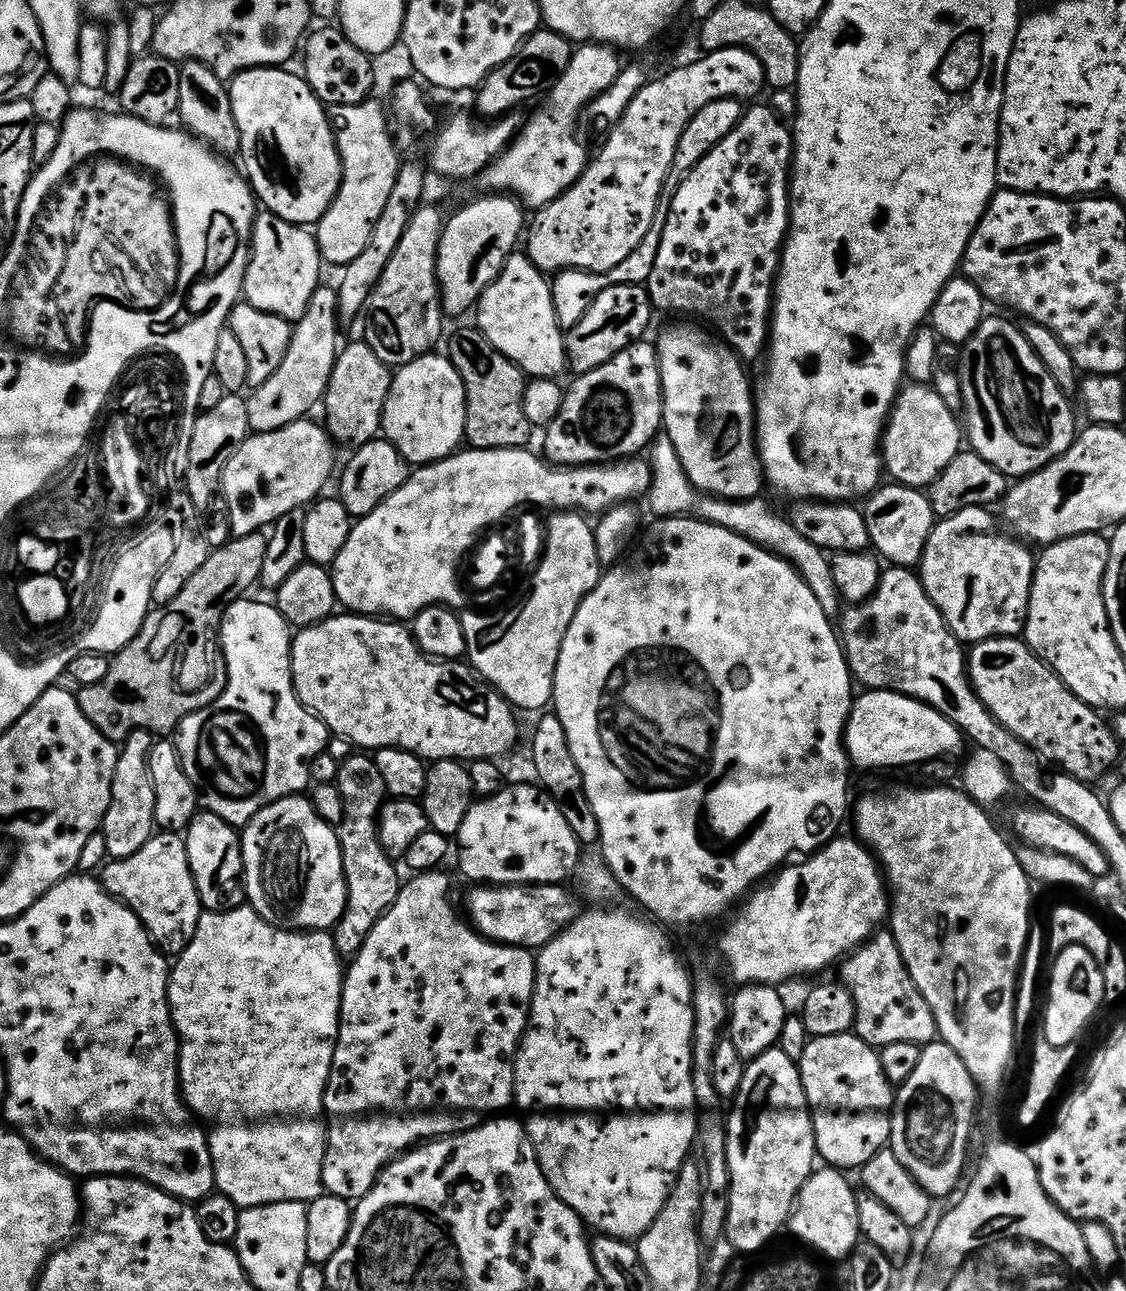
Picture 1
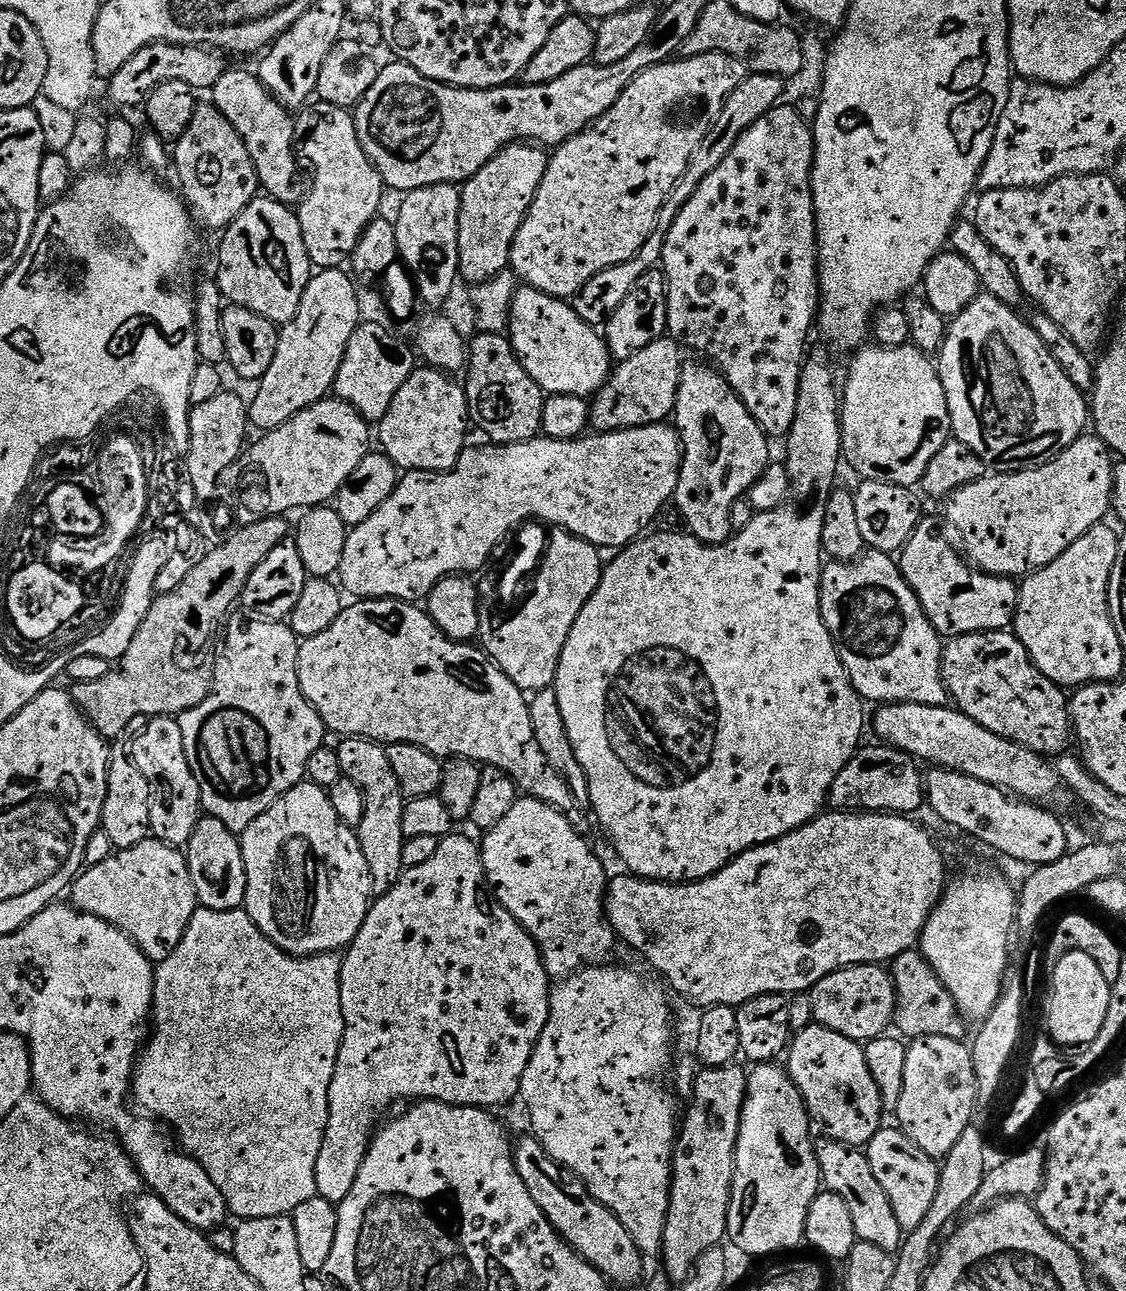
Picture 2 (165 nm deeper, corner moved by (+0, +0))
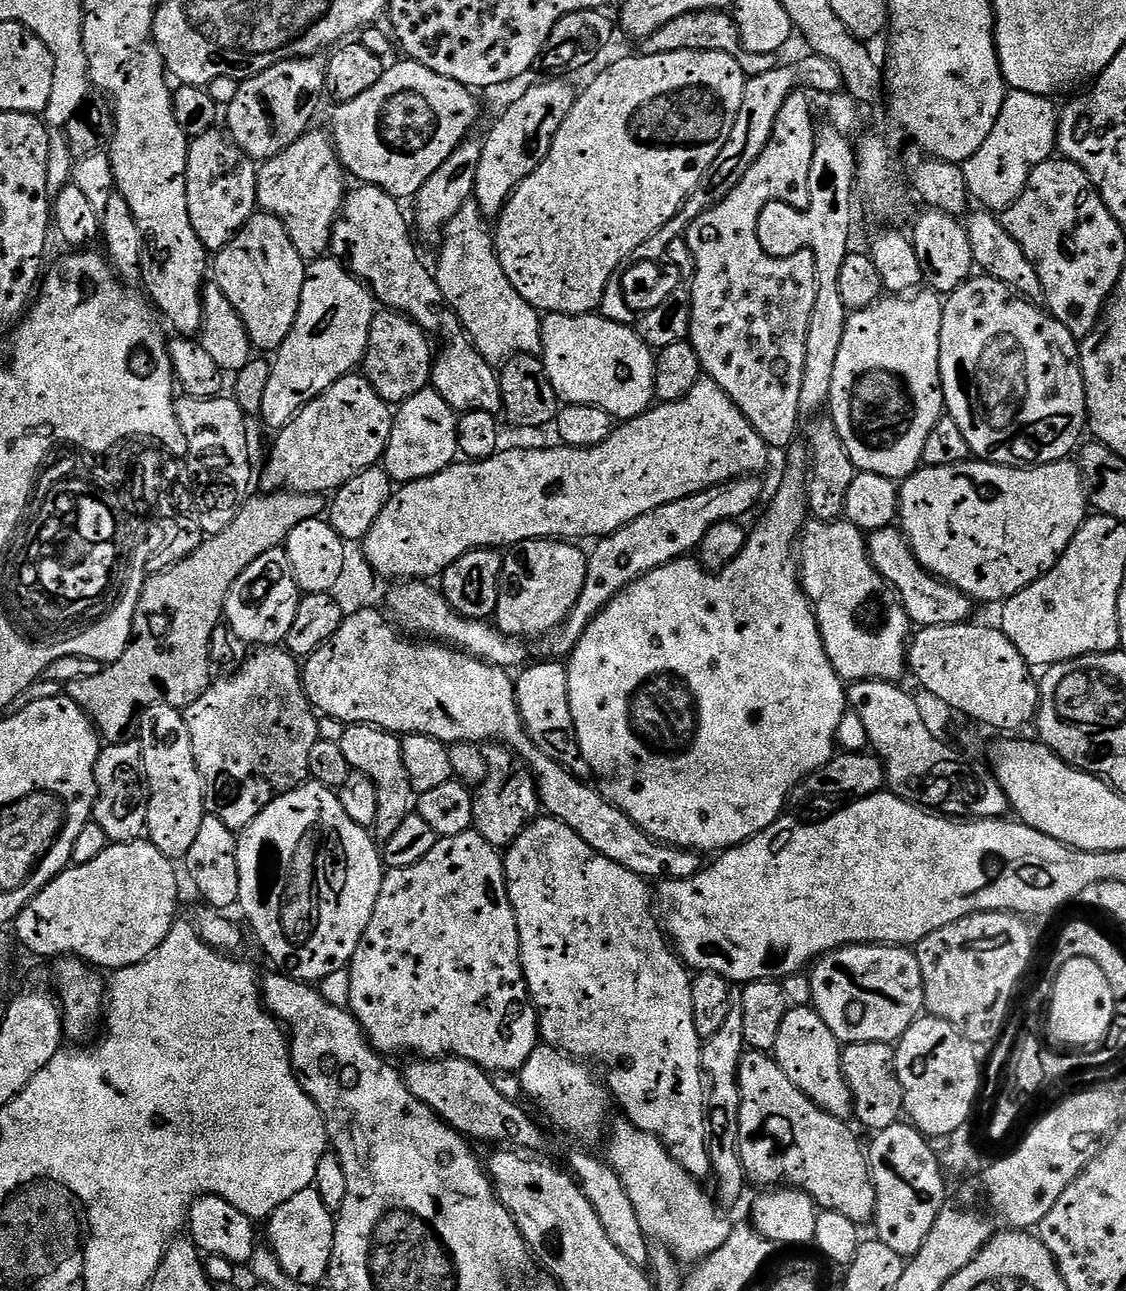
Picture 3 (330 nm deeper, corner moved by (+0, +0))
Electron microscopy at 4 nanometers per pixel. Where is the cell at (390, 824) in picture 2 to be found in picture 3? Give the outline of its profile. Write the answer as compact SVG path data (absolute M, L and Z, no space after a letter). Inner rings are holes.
M350 724L339 742L342 754L346 754L346 762L353 772L366 774L366 778L370 778L370 782L374 782L378 790L378 818L374 832L384 842L398 830L398 826L402 826L404 819L414 812L414 793L410 778L406 774L406 766L402 762L400 741L401 737L395 732L387 732L369 724Z

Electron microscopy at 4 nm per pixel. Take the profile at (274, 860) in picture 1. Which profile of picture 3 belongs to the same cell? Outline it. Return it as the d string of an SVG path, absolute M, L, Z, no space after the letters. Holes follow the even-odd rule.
M315 782L302 783L297 788L291 788L290 791L283 792L281 796L274 797L270 806L266 806L266 810L262 810L262 814L258 814L258 818L254 818L254 822L250 822L239 833L236 842L238 890L240 891L238 908L239 911L244 911L244 916L248 919L253 934L260 939L265 954L280 967L277 969L281 973L301 982L322 982L330 974L338 974L351 965L354 950L358 950L358 942L362 942L362 934L366 930L366 926L370 926L370 918L374 914L374 906L378 902L378 894L382 890L386 871L381 849L375 843L377 844L377 841L374 839L373 833L367 828L358 826L358 822L354 822L350 819L350 814L346 814L346 810L342 810L339 795L325 784Z

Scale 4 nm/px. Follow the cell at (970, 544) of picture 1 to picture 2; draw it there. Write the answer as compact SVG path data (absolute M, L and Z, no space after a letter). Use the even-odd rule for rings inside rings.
M925 515L918 522L914 534L910 534L906 546L898 553L900 573L906 578L910 590L914 590L918 602L922 602L922 610L930 618L934 630L941 637L951 638L971 632L1003 632L1011 629L1020 597L1017 581L1007 576L991 576L988 572L981 572L979 568L965 562L957 549L956 552L952 549L951 542L944 537L939 522L934 517Z

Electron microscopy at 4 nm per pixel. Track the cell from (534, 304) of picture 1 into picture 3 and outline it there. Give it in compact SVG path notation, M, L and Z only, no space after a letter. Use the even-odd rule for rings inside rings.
M549 312L540 321L542 342L540 352L544 369L554 386L557 397L564 404L598 406L609 412L617 421L633 420L653 407L656 400L656 362L654 349L640 337L635 327L610 322L599 314L571 316Z

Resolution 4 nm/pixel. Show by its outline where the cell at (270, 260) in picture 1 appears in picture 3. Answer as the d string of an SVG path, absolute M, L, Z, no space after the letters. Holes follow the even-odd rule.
M257 211L236 231L236 237L210 264L214 283L230 298L230 306L238 310L253 345L257 349L275 350L290 334L302 298L306 262L298 254L284 223L269 212Z

